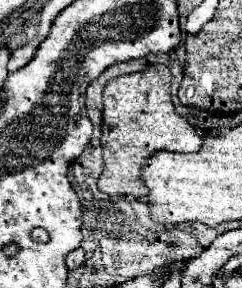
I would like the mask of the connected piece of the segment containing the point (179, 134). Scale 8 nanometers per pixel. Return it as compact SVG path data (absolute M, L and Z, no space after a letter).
M155 64L145 68L143 72L119 76L111 82L107 82L103 90L103 124L101 124L101 148L103 148L103 172L99 176L99 190L107 196L135 196L143 198L147 196L147 186L139 178L139 168L143 166L143 160L151 156L157 150L171 150L171 152L197 152L201 148L201 136L195 126L191 126L181 114L175 112L175 106L169 96L171 86L171 72L163 64Z

